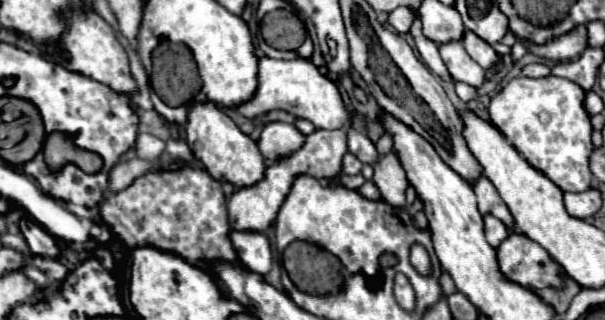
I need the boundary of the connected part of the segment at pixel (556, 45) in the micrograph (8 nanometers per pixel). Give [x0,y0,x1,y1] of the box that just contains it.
[522,25,588,63]

